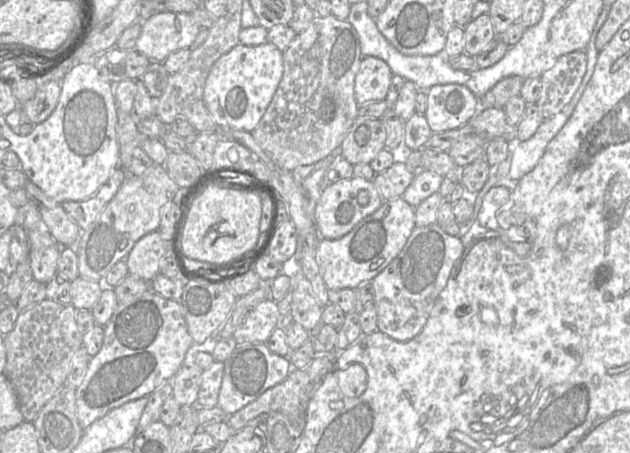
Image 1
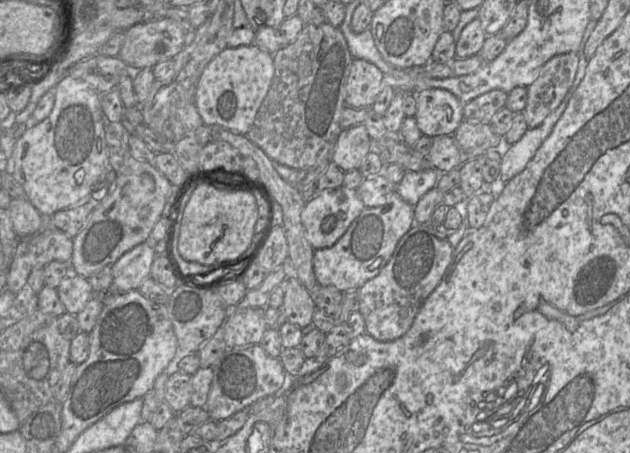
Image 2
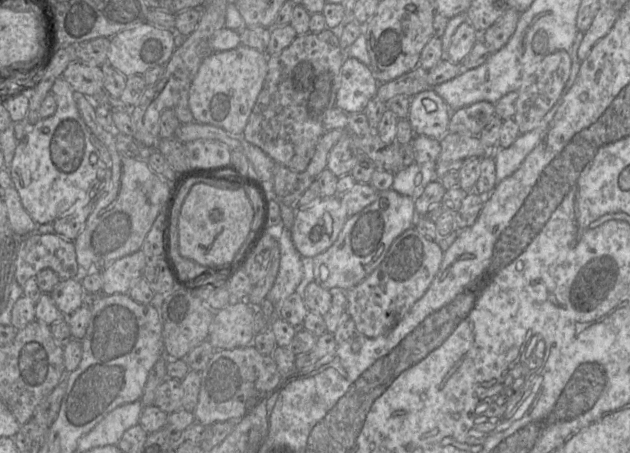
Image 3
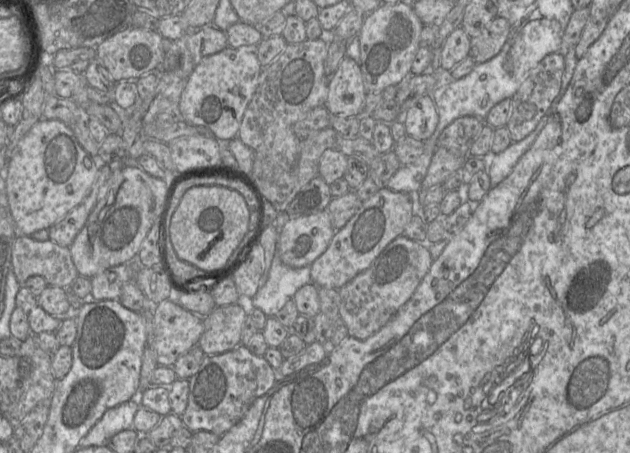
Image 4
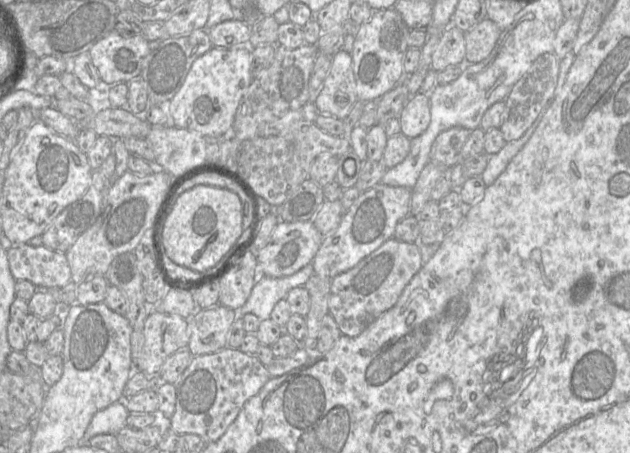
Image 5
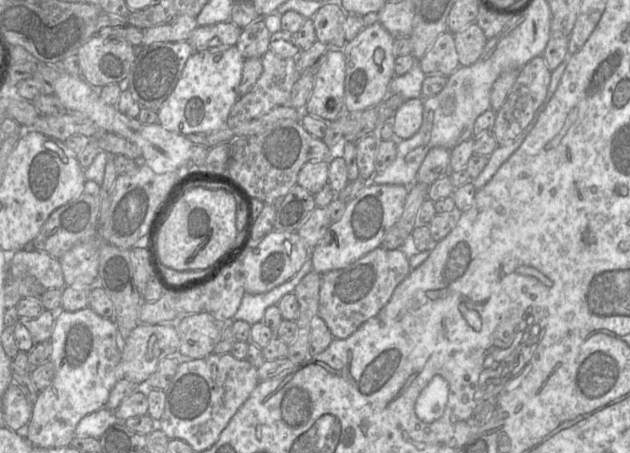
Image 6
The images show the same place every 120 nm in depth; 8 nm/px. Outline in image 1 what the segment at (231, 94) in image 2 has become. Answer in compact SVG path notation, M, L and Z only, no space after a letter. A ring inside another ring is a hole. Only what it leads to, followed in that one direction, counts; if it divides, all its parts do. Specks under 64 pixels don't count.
M266 42L251 46L238 43L222 55L211 67L203 91L205 107L220 130L253 132L270 105L284 71L283 52Z

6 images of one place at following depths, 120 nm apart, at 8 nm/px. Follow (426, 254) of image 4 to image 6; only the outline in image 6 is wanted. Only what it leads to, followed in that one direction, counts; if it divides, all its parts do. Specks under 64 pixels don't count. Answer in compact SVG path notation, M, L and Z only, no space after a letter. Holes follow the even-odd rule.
M377 247L345 268L321 274L318 315L334 338L345 339L385 307L410 272L409 258L402 249Z

